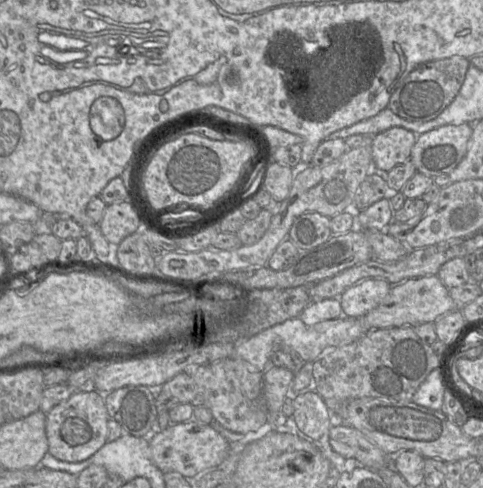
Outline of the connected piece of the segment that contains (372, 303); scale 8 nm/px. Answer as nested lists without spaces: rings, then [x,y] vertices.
[[[366,279],[348,289],[339,298],[344,316],[363,318],[389,294],[392,285],[382,279]]]

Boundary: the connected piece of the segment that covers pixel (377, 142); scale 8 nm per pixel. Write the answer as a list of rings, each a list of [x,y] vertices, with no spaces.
[[[392,127],[370,137],[372,161],[377,169],[389,172],[411,158],[417,135],[403,127]]]

